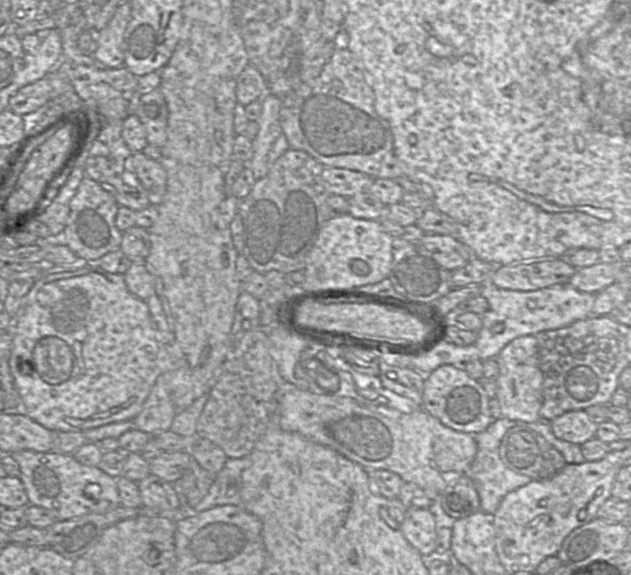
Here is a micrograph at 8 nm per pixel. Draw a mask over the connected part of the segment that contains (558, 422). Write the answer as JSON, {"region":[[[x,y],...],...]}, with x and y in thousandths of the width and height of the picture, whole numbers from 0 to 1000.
{"region":[[[908,713],[878,727],[872,734],[878,757],[892,767],[921,774],[929,767],[945,760],[948,737],[941,736],[927,713]]]}

